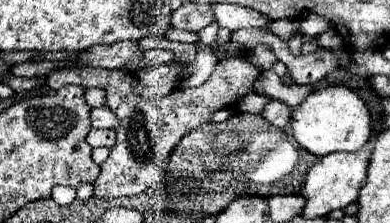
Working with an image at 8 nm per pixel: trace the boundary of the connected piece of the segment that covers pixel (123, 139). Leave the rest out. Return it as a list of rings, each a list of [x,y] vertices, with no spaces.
[[[226,59],[220,61],[210,79],[198,89],[174,89],[166,99],[144,101],[134,93],[134,75],[122,69],[100,69],[100,67],[78,67],[78,69],[60,69],[46,77],[50,89],[60,89],[64,85],[82,85],[98,87],[106,91],[106,105],[116,113],[120,125],[116,129],[116,145],[110,149],[108,159],[100,165],[102,173],[94,181],[94,195],[98,199],[122,199],[144,193],[150,187],[162,183],[162,171],[166,171],[166,161],[176,147],[176,143],[198,127],[204,121],[226,107],[236,105],[244,95],[254,91],[254,81],[260,77],[248,59]]]

